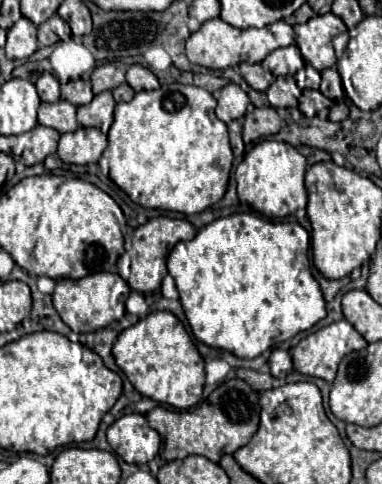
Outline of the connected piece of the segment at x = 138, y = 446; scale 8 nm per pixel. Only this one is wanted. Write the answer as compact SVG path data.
M127 414L107 430L107 442L127 464L151 462L161 446L161 436L147 424L143 414Z

